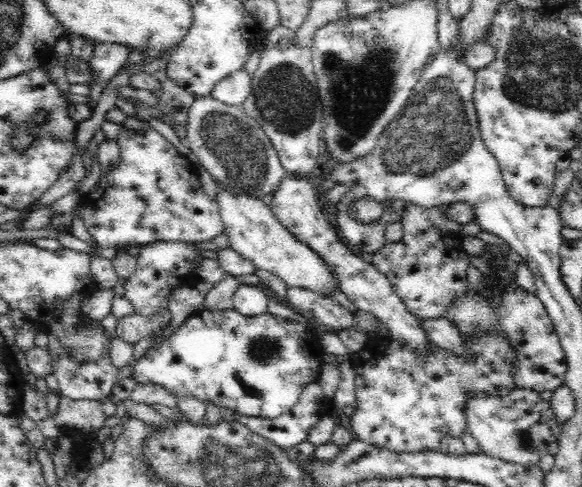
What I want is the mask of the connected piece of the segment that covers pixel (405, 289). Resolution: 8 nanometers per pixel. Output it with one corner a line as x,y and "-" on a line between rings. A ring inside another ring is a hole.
372,198
356,199
347,206
348,216
360,224
378,222
384,210
394,210
402,216
401,242
374,253
372,266
388,278
408,313
417,319
444,317
453,302
467,294
471,262
463,250
463,225
446,215
450,206
450,203
444,203
424,207
402,199
389,200
386,205
384,201
378,203
378,199

